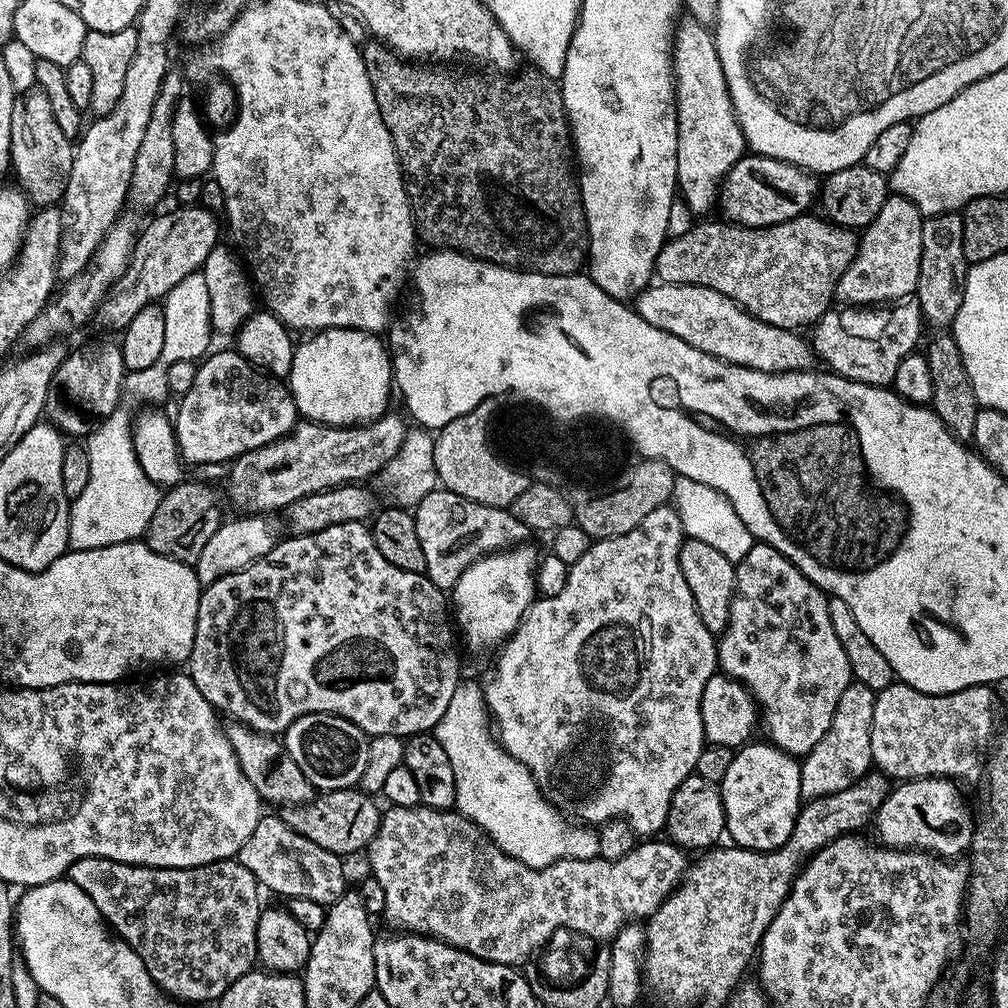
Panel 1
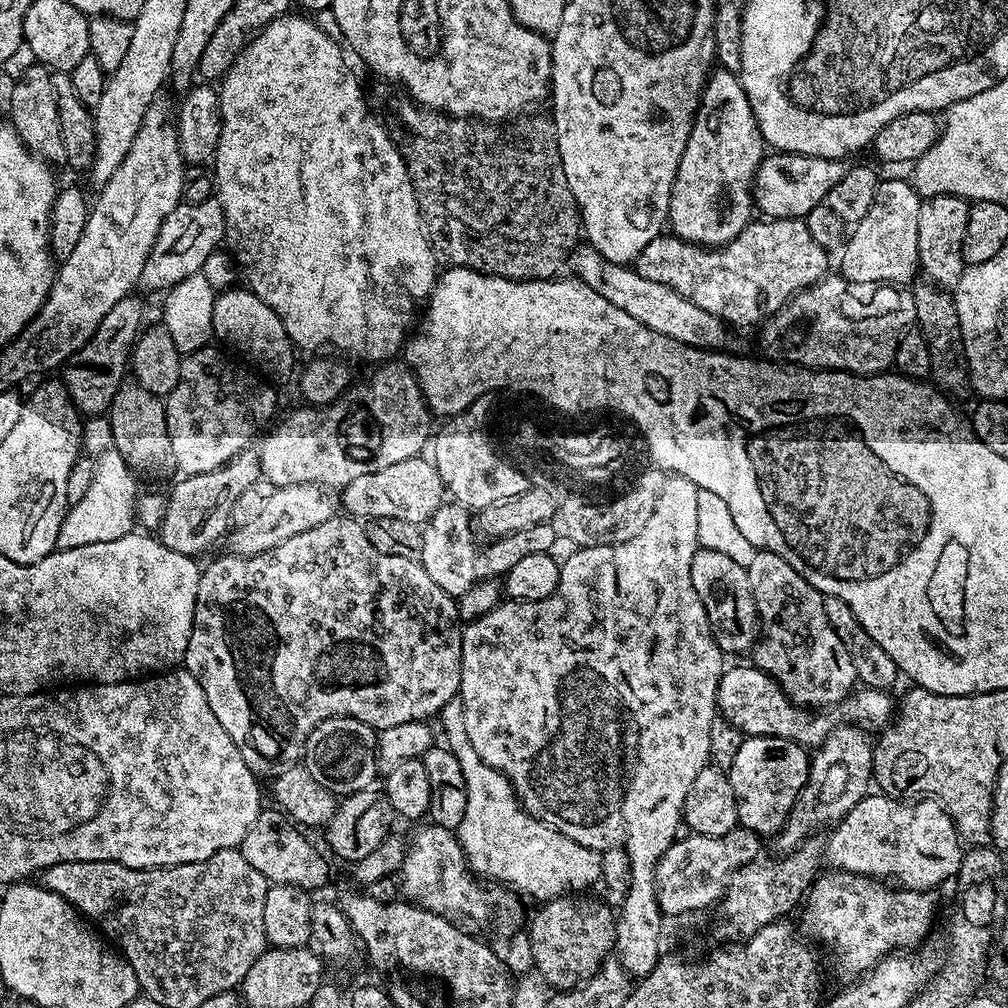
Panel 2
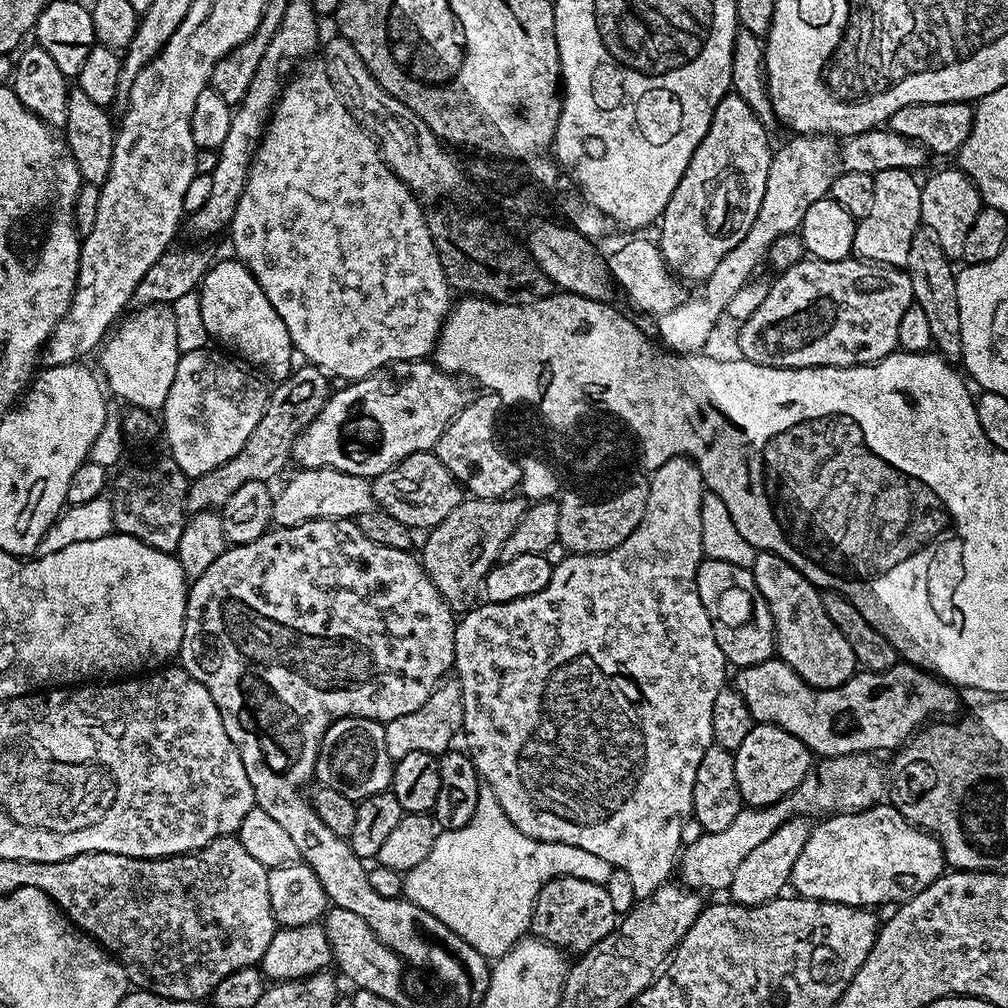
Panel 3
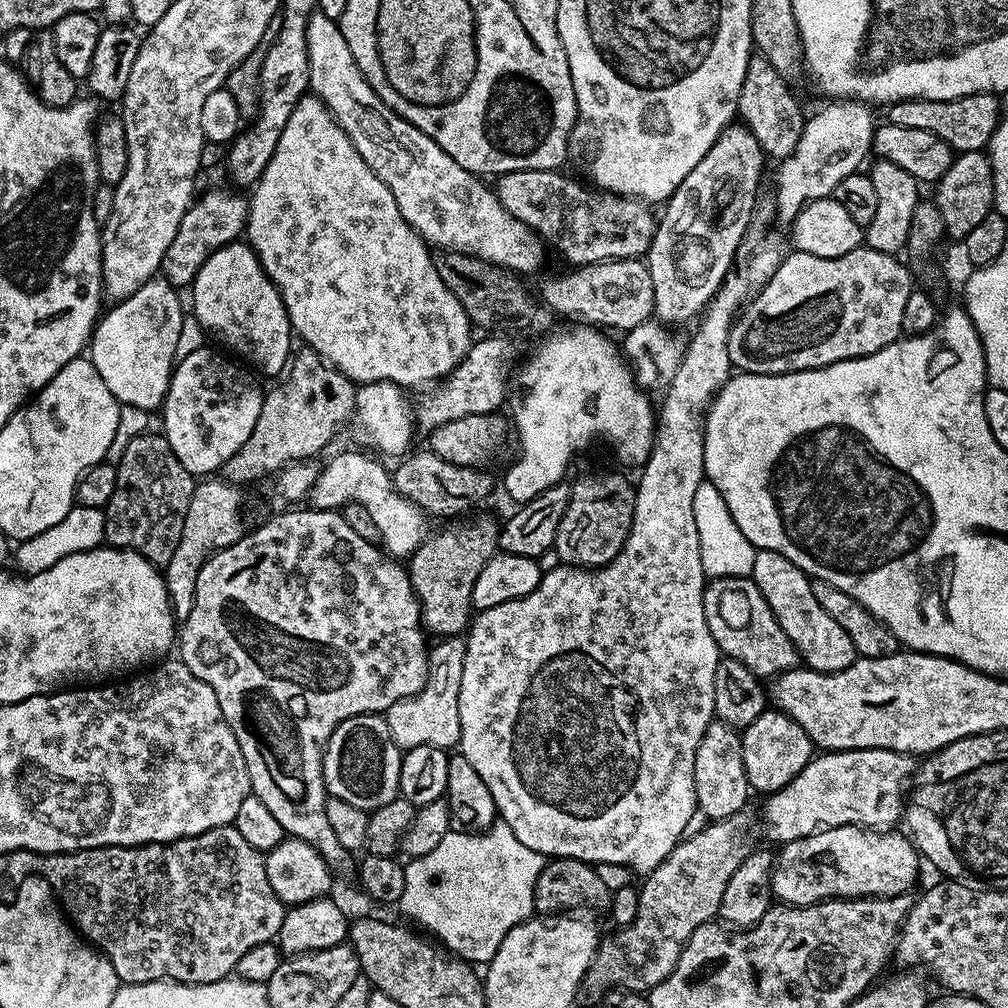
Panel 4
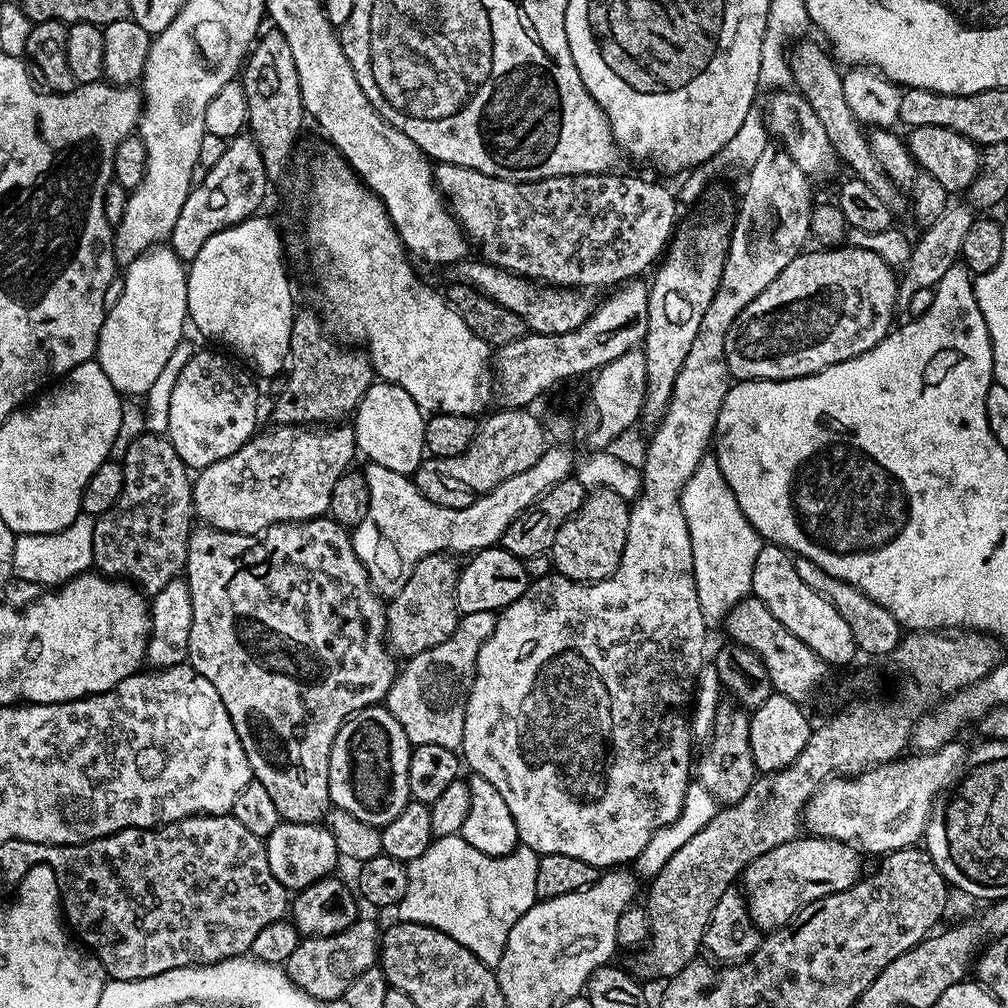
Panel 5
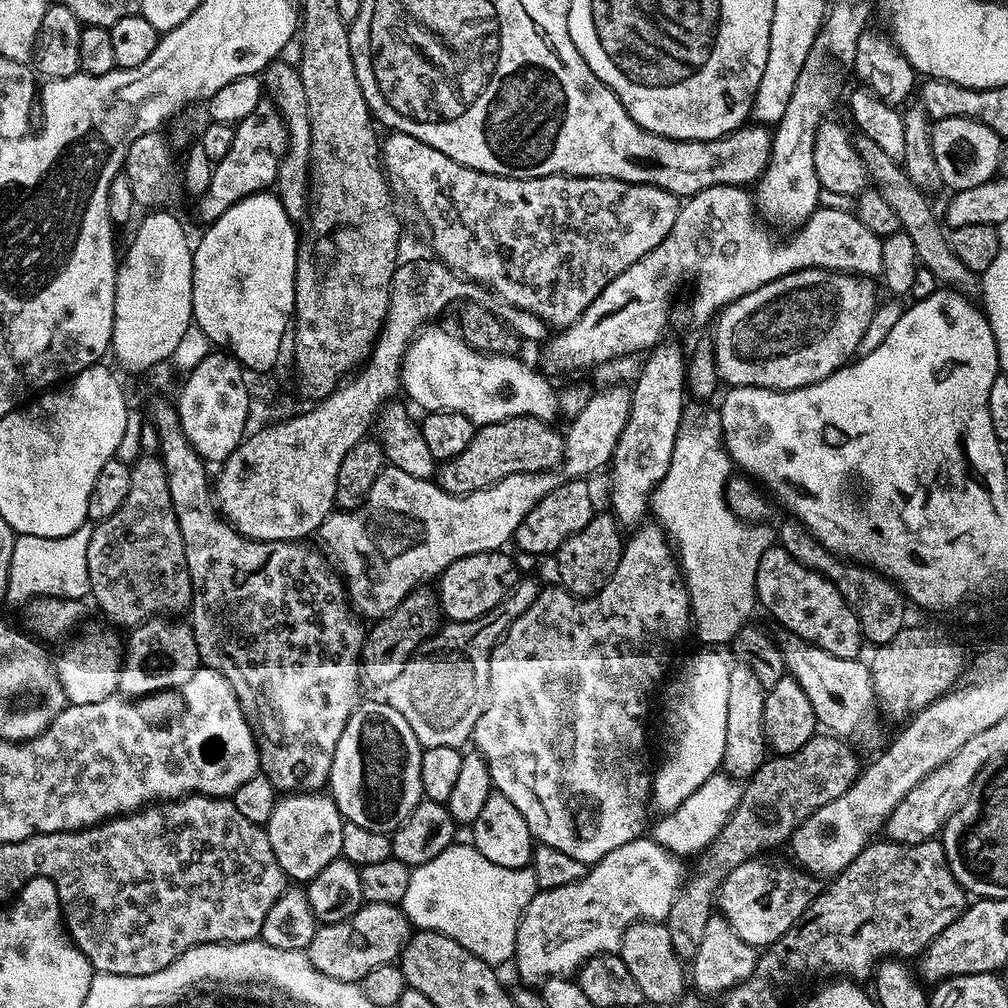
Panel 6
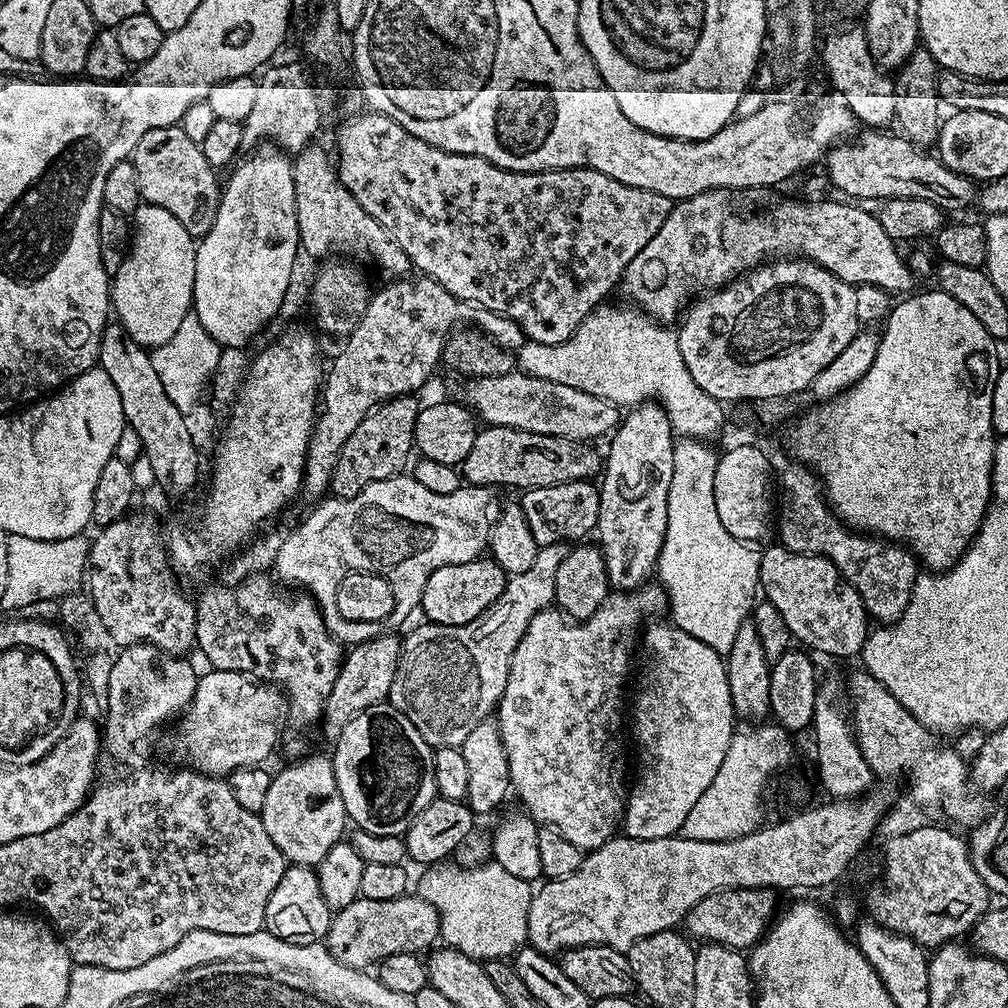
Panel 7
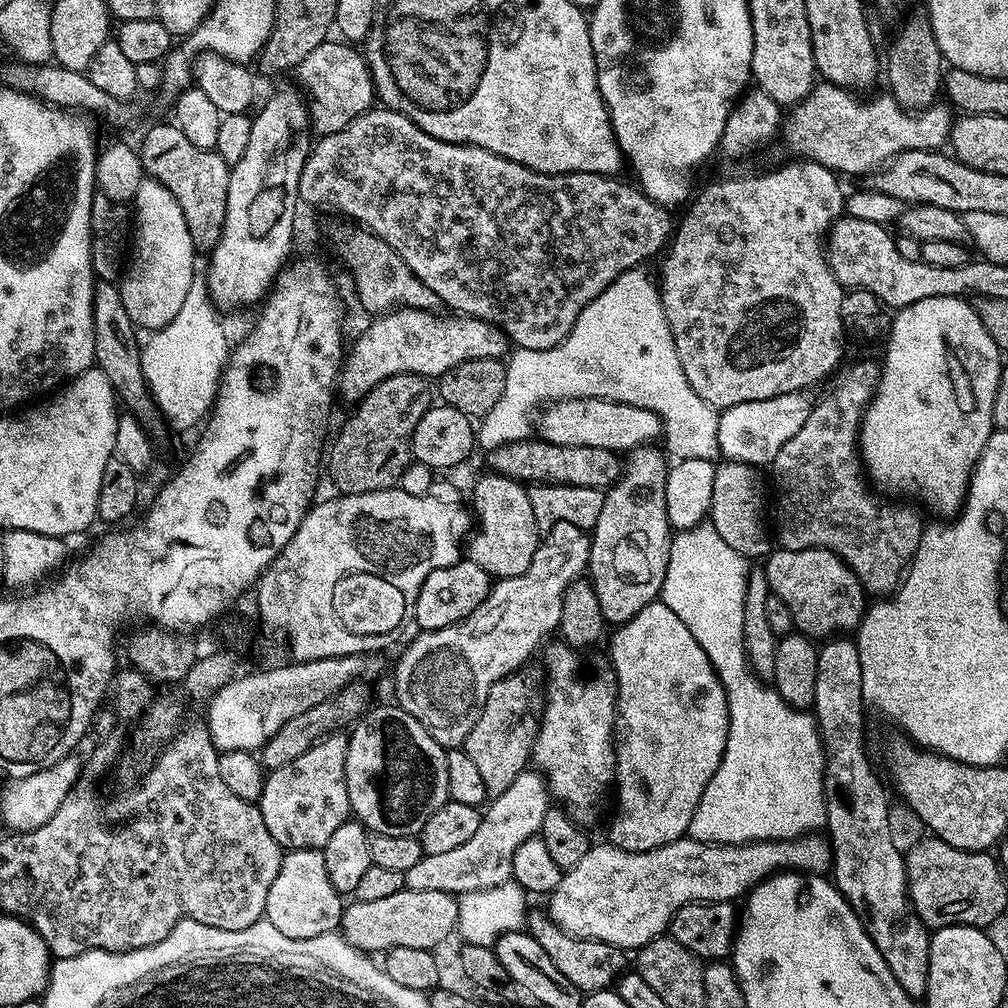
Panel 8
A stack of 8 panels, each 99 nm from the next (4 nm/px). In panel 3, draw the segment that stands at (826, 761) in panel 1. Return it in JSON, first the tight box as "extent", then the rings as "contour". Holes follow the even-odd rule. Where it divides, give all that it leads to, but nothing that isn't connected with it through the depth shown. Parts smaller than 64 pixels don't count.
{"extent":[730,816,813,905],"contour":[[[796,816],[792,820],[782,822],[782,826],[778,826],[778,830],[774,830],[774,834],[770,834],[770,838],[766,838],[766,842],[760,843],[752,853],[750,853],[742,863],[738,865],[738,870],[734,870],[734,878],[730,889],[731,899],[738,904],[754,905],[765,904],[768,900],[775,900],[789,887],[792,871],[794,870],[794,862],[798,862],[798,854],[802,854],[802,846],[806,846],[806,838],[810,838],[813,825],[809,823],[803,816]]]}

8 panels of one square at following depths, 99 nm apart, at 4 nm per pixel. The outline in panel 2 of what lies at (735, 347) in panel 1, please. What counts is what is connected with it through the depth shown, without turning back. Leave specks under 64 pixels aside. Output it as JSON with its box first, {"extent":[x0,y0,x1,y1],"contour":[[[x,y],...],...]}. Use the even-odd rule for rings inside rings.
{"extent":[567,242,729,350],"contour":[[[584,242],[576,247],[568,258],[567,267],[570,272],[572,268],[571,275],[575,279],[586,282],[590,290],[598,290],[602,298],[606,298],[606,302],[614,302],[618,310],[626,310],[630,318],[638,318],[638,322],[651,332],[666,334],[666,338],[674,338],[687,344],[689,348],[720,350],[725,347],[729,329],[723,320],[702,310],[702,306],[694,306],[694,302],[670,290],[670,286],[662,286],[662,282],[650,282],[650,278],[642,278],[635,267],[614,264],[602,258],[602,254],[598,254],[598,250],[594,250],[591,244]]]}

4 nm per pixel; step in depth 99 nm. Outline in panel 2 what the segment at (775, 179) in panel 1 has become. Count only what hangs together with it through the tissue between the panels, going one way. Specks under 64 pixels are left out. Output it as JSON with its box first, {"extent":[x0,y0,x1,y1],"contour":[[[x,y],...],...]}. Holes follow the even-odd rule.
{"extent":[752,152,850,220],"contour":[[[776,152],[765,155],[755,178],[752,179],[754,208],[769,220],[795,220],[805,218],[815,207],[827,201],[830,190],[850,167],[847,159],[831,160],[807,156],[797,152]]]}

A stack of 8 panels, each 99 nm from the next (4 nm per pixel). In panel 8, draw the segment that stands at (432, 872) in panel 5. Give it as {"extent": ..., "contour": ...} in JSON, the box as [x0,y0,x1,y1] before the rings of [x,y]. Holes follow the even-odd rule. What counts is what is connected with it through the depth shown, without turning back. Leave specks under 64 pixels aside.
{"extent":[454,874,529,950],"contour":[[[506,874],[495,884],[473,886],[461,891],[454,900],[454,924],[457,929],[464,928],[475,943],[493,950],[499,949],[505,940],[523,936],[529,931],[528,920],[524,917],[524,907],[528,904],[529,893],[512,875]]]}

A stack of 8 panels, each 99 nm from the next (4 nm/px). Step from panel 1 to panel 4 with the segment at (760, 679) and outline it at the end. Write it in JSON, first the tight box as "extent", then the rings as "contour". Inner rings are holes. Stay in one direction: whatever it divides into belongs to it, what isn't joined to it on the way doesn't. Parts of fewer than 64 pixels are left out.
{"extent":[751,551,858,672],"contour":[[[757,551],[754,558],[754,570],[751,577],[753,582],[762,590],[762,598],[770,606],[778,626],[790,638],[790,642],[796,648],[796,655],[807,667],[819,672],[837,672],[846,670],[858,659],[854,650],[854,642],[846,635],[846,630],[818,606],[818,598],[814,598],[812,580],[801,568],[794,566],[782,554],[777,552]]]}

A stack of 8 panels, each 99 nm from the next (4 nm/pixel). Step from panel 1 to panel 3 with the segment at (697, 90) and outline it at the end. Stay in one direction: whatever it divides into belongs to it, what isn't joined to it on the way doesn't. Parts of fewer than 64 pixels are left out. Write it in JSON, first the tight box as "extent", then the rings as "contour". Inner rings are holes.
{"extent":[658,94,773,282],"contour":[[[729,94],[718,102],[710,118],[710,130],[694,150],[664,215],[658,221],[660,236],[658,247],[664,261],[681,281],[703,282],[746,238],[754,218],[758,218],[758,206],[762,206],[762,194],[766,194],[766,178],[770,174],[773,145],[768,145],[769,129],[742,102],[742,98]]]}

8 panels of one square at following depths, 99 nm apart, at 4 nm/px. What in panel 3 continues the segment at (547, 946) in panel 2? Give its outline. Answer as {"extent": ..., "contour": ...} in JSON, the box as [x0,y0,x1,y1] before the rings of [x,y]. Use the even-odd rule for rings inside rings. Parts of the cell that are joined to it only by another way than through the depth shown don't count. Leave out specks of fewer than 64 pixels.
{"extent":[530,876,618,954],"contour":[[[559,876],[538,890],[530,932],[535,939],[553,944],[565,953],[583,954],[602,942],[606,934],[616,929],[617,923],[618,913],[610,903],[610,894],[606,894],[603,884],[586,882],[586,878]]]}

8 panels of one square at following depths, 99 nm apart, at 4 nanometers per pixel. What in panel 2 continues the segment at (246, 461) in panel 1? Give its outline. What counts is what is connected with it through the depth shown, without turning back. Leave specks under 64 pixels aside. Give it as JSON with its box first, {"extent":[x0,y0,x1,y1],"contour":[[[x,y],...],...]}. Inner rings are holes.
{"extent":[258,362,434,490],"contour":[[[396,362],[381,363],[369,384],[349,387],[331,404],[294,409],[258,447],[261,477],[268,479],[273,489],[318,484],[329,490],[342,490],[362,474],[374,474],[385,466],[394,466],[394,462],[421,455],[428,435],[429,440],[433,435],[434,416],[411,368],[403,362],[392,363]]]}

